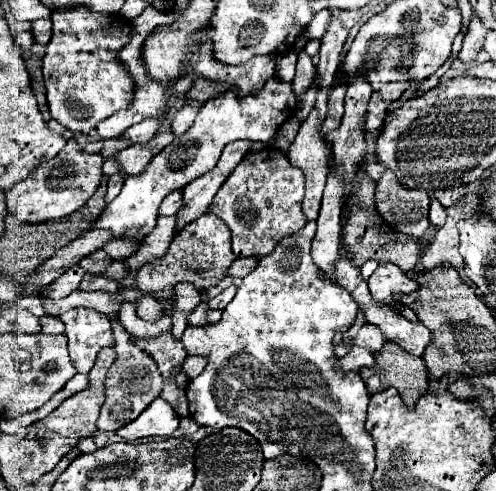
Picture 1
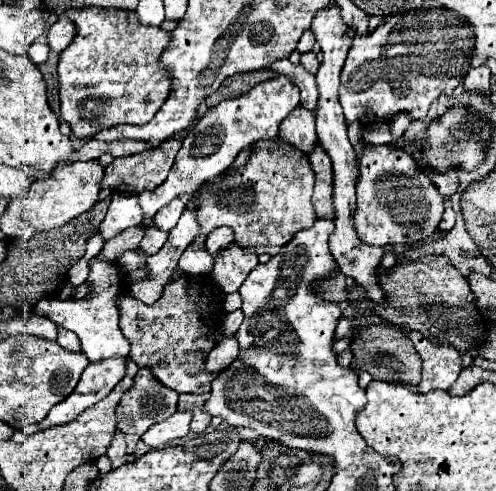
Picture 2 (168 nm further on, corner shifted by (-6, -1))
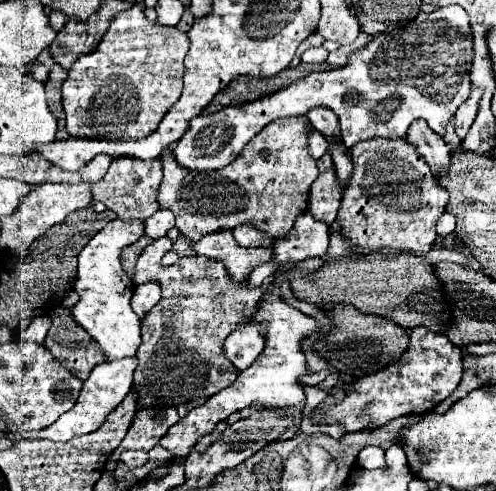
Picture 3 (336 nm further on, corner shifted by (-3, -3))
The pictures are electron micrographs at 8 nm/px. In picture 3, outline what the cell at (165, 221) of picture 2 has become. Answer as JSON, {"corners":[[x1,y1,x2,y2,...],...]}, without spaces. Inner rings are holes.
{"corners":[[158,209,152,217,148,217,144,221,144,233,150,237,150,239,158,239,158,237,164,237,172,227,174,227,174,215,172,211,168,209]]}

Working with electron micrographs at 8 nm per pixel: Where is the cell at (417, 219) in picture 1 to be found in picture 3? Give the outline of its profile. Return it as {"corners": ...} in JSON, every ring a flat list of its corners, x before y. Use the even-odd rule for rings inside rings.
{"corners":[[368,139,352,149,354,173,344,189,338,225,342,233,364,249,394,247,400,251,426,253,436,241,434,225,442,217,448,193,440,187,438,177,430,173,424,159,406,139]]}

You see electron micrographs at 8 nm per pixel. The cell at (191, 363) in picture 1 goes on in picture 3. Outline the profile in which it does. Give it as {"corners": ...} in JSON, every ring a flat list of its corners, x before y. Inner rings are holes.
{"corners":[[254,321,236,327,236,331,228,335,228,341,224,341,224,355,234,363,238,371,250,367,262,349,264,337,260,335,260,329]]}

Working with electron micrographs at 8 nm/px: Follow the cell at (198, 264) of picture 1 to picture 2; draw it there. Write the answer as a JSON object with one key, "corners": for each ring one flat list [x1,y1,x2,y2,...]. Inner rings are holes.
{"corners":[[217,227,213,233,209,233,209,237,205,241,207,251,211,255,219,253,219,249,225,249,231,243,233,243,233,229,231,227]]}

